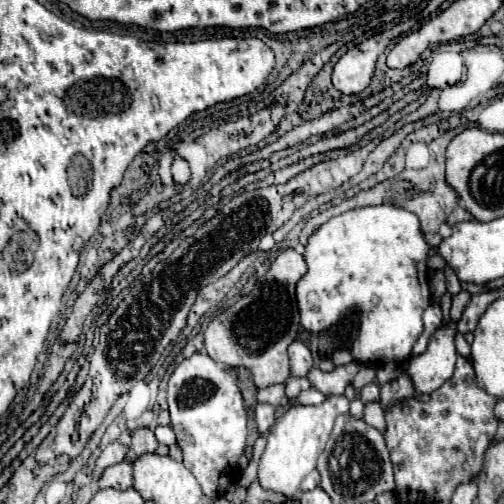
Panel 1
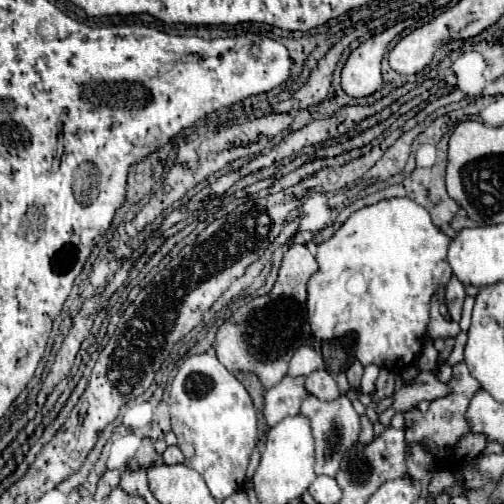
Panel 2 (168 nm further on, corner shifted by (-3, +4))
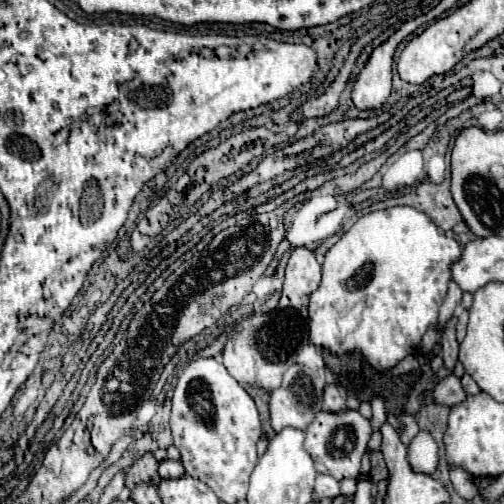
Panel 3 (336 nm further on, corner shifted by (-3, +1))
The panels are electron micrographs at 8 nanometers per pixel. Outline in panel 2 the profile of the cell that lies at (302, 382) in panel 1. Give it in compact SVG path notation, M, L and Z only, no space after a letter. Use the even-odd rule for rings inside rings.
M319 369L307 377L307 391L323 401L331 401L339 397L339 387L325 369Z

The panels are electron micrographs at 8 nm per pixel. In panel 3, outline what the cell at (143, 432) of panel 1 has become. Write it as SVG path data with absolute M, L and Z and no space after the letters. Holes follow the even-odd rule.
M147 452L145 456L141 456L139 460L135 460L131 464L131 468L127 470L127 488L135 488L139 482L151 482L151 484L159 484L159 474L157 474L157 460L151 452Z

